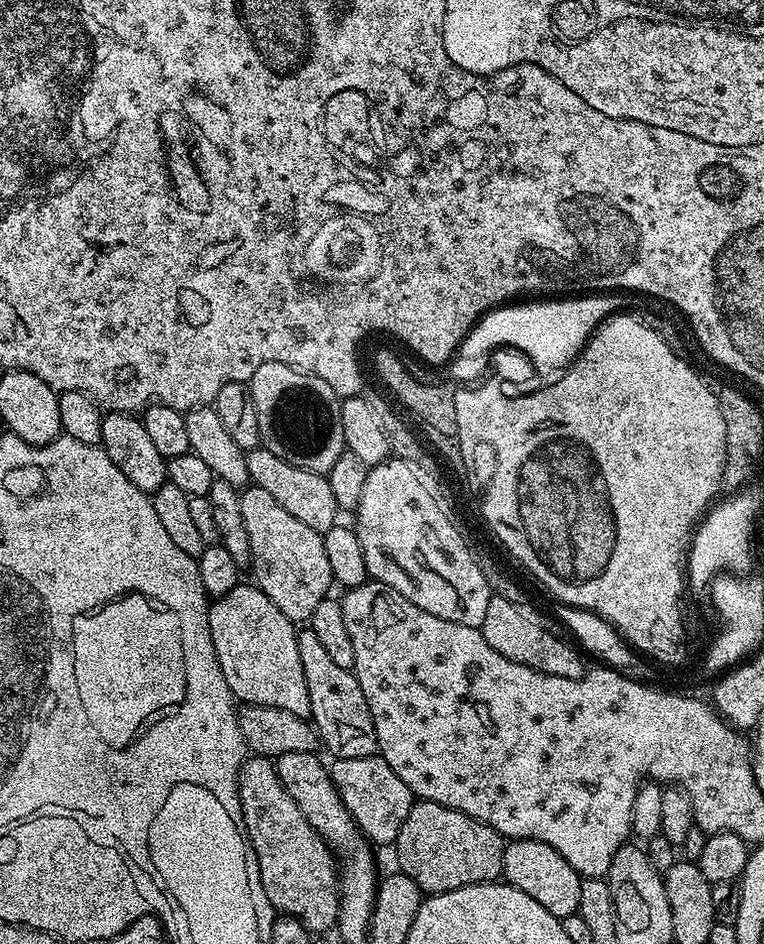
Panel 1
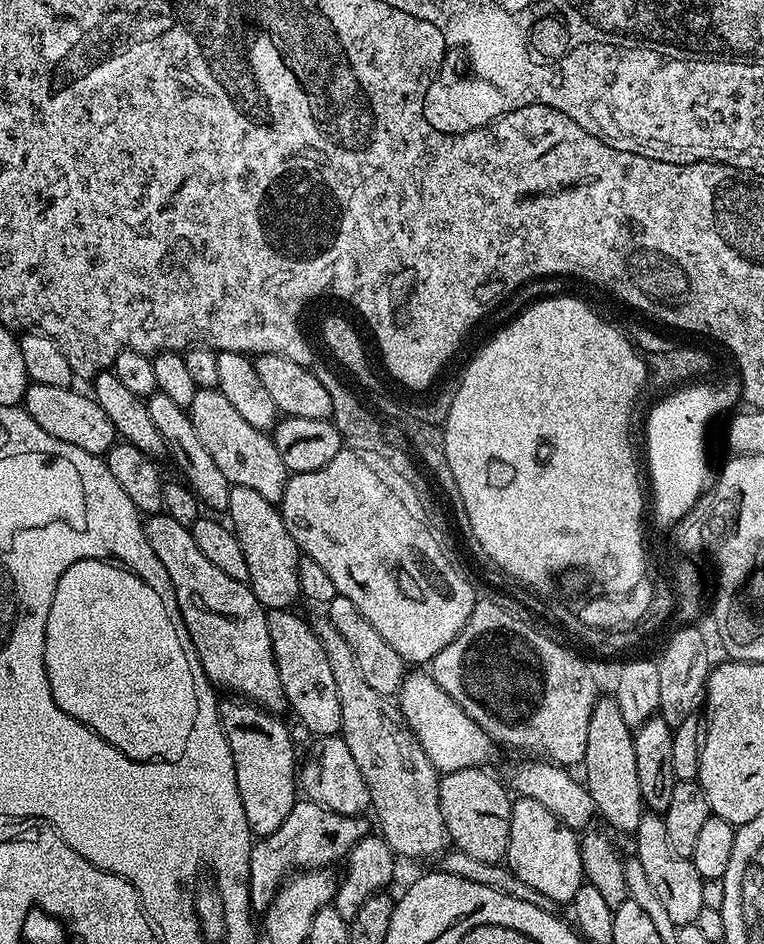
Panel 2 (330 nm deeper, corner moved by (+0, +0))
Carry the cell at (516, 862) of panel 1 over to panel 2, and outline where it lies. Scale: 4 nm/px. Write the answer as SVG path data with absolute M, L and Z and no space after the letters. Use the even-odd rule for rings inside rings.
M521 796L513 799L510 834L506 844L506 865L509 871L531 889L552 899L557 906L571 902L574 894L578 894L578 886L585 883L577 833L534 798Z

